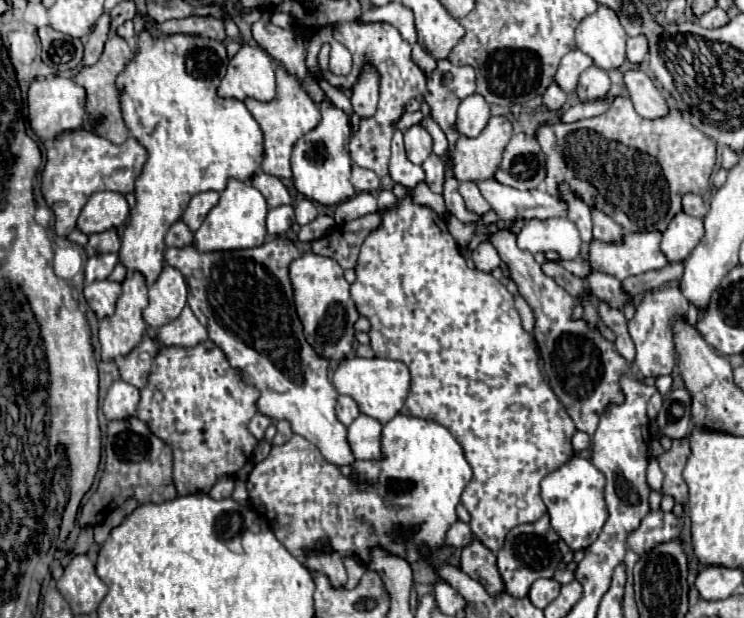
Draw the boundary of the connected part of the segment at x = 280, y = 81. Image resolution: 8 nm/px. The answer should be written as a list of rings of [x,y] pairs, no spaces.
[[[277,67],[277,95],[269,103],[261,103],[255,99],[245,99],[245,105],[249,113],[255,117],[263,131],[263,171],[267,175],[279,177],[279,179],[291,179],[291,151],[299,137],[309,133],[319,125],[321,113],[319,105],[313,103],[313,99],[301,89],[301,83],[291,77],[283,67]]]

